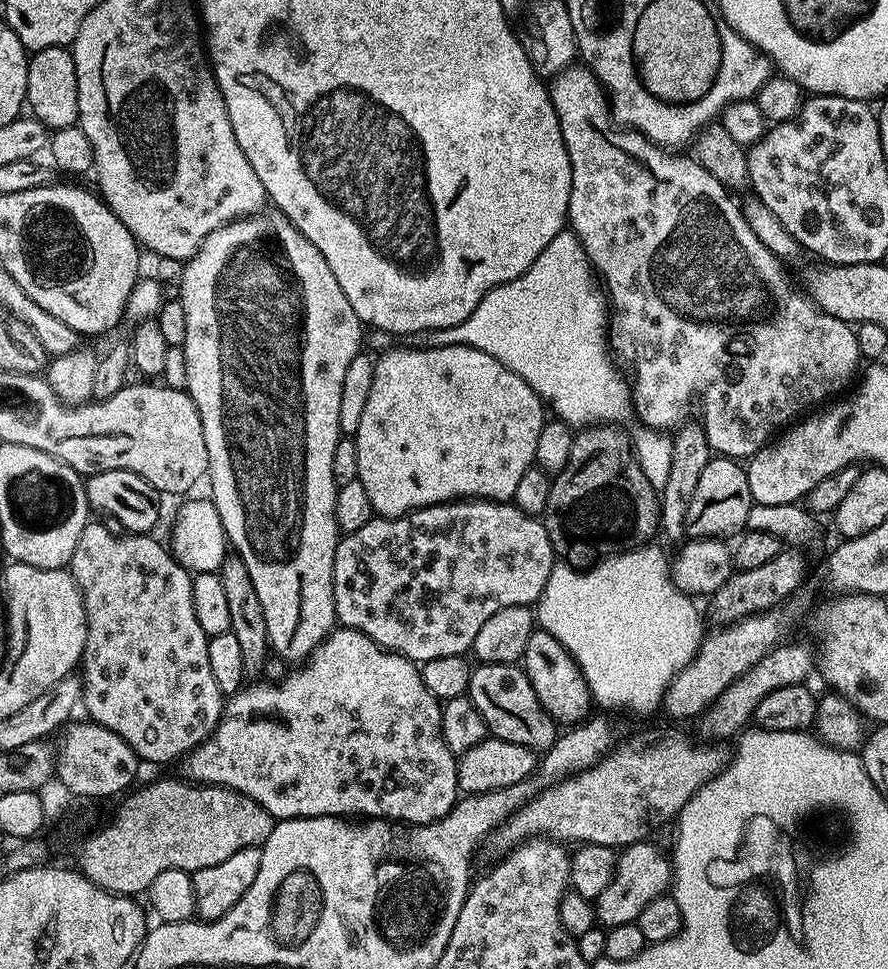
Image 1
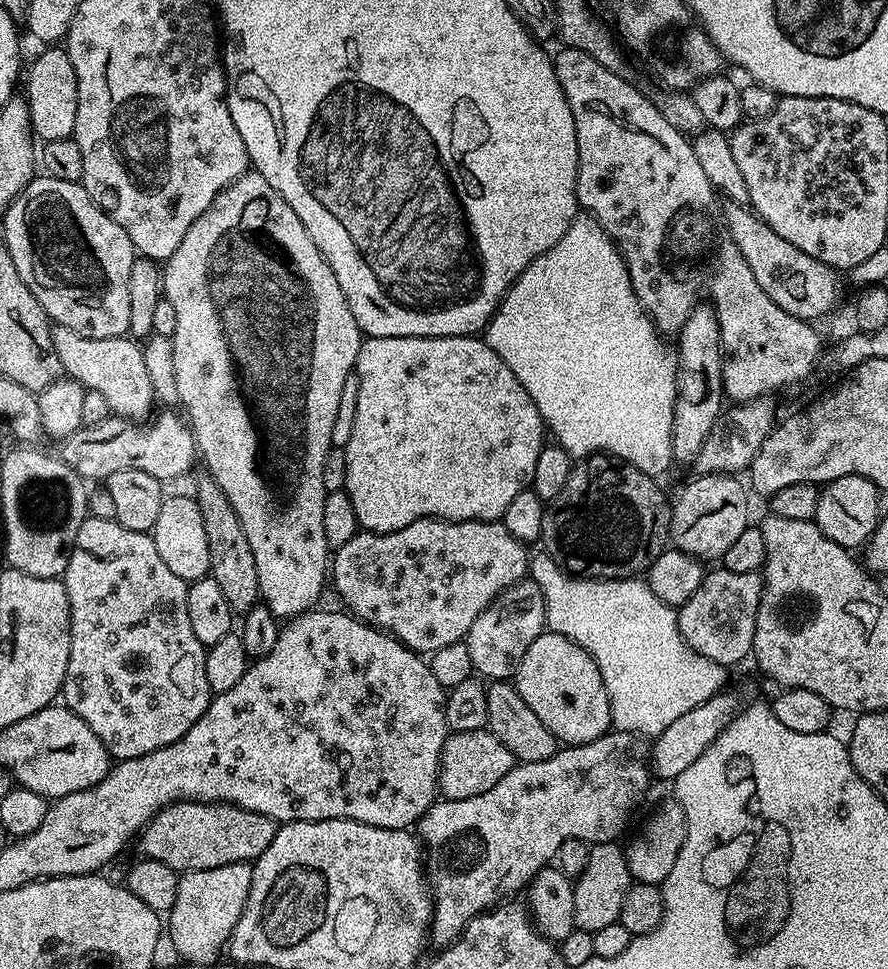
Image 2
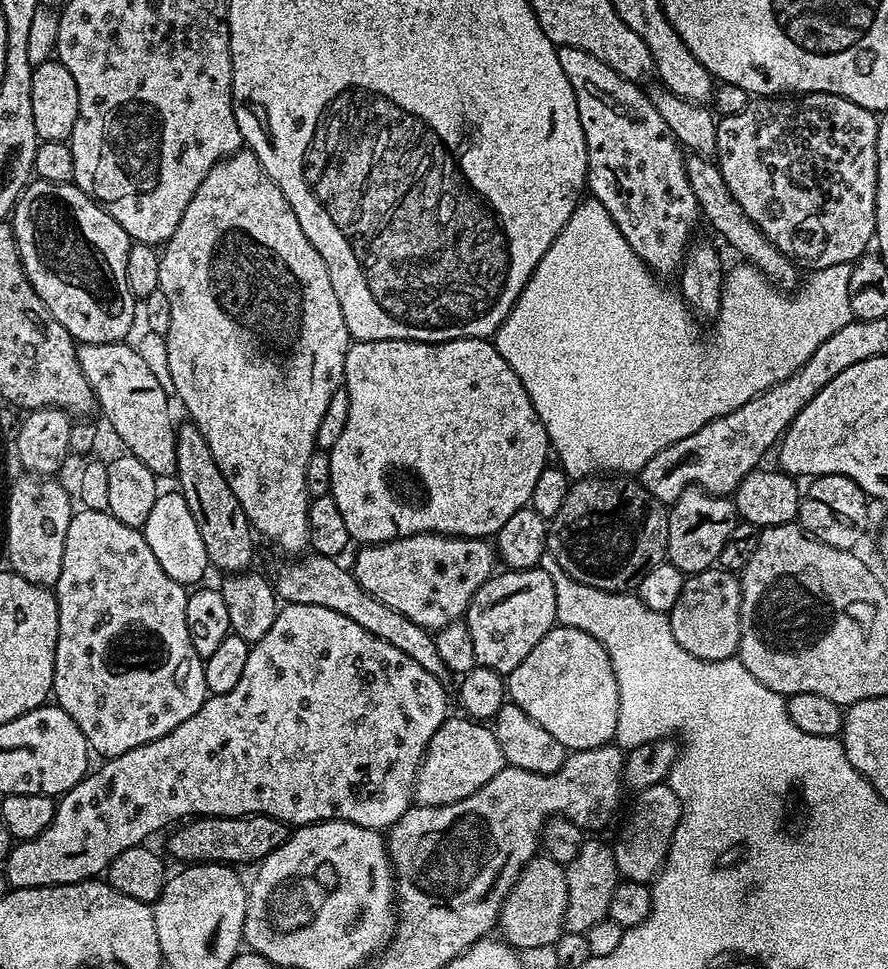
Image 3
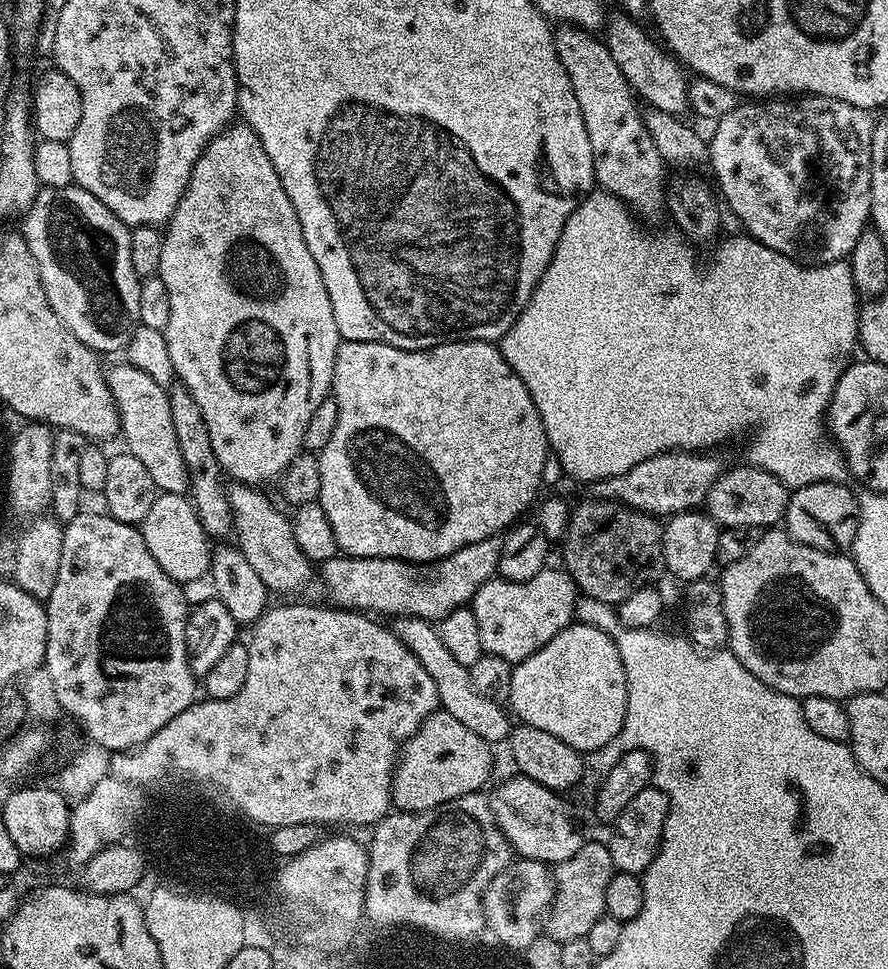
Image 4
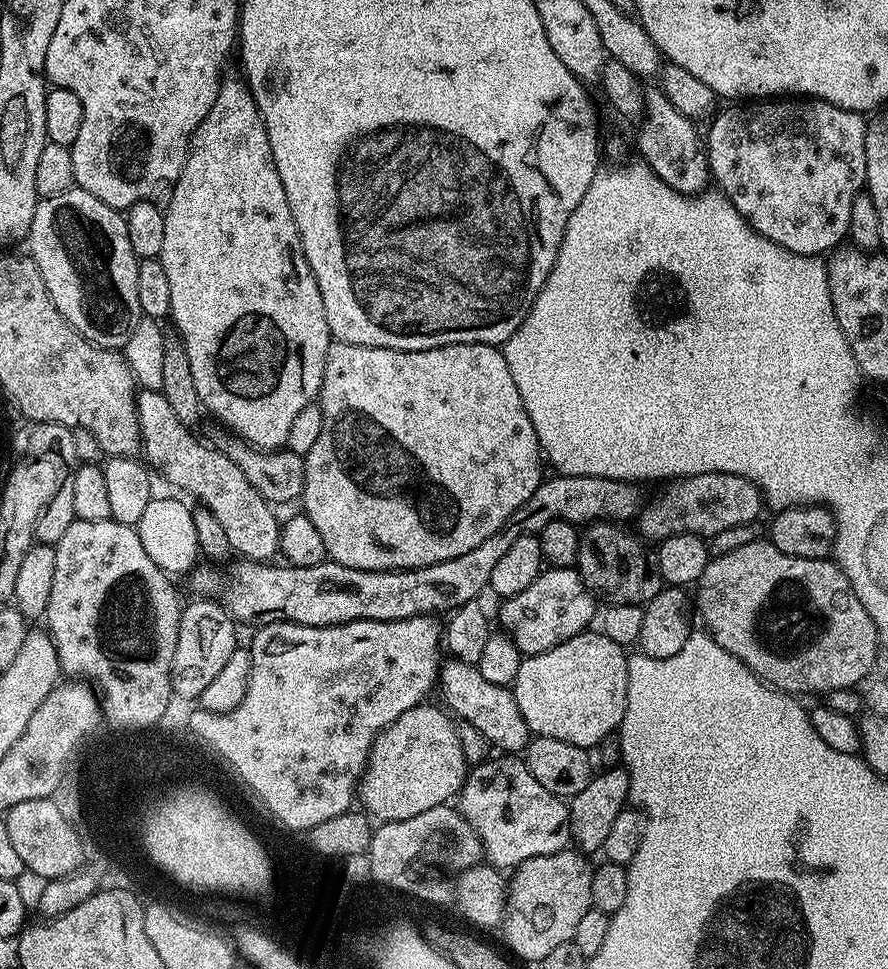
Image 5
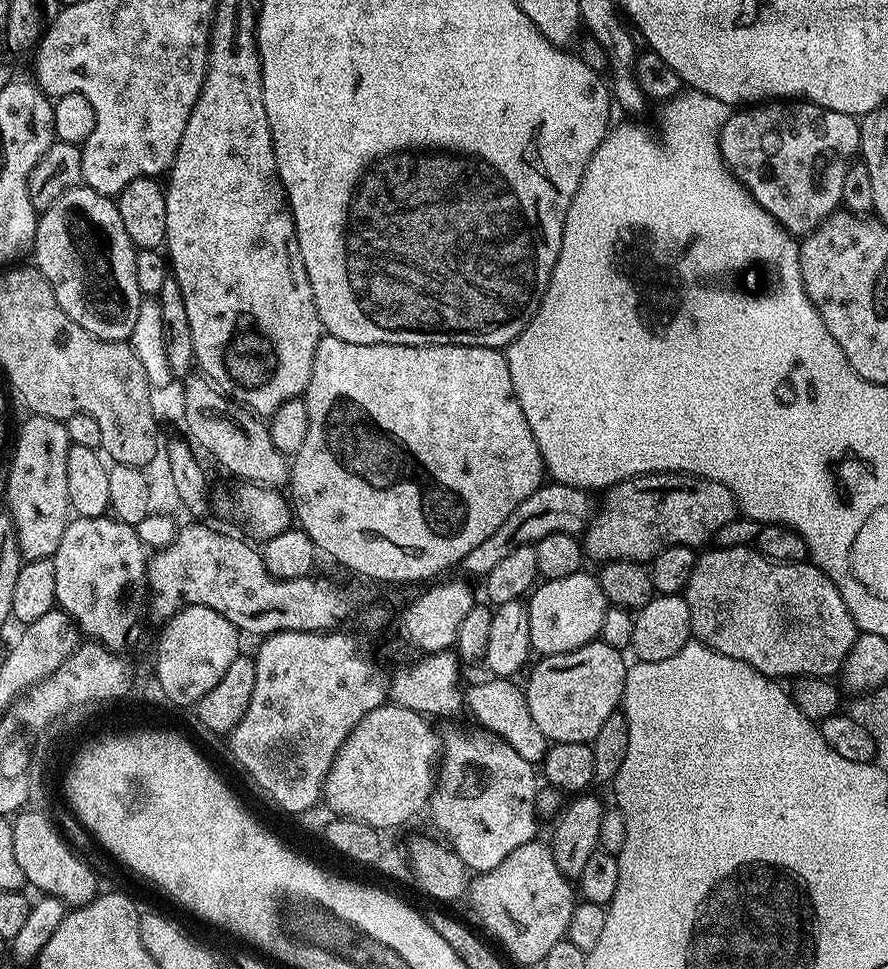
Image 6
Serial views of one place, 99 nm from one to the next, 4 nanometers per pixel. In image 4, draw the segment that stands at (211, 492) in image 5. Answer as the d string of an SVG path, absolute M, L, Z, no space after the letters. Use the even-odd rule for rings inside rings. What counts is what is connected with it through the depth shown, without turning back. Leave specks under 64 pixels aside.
M127 362L116 364L107 369L110 394L116 403L120 415L120 431L123 447L154 478L154 486L160 492L188 492L188 471L186 462L182 462L182 450L178 450L178 438L174 434L174 421L170 419L170 402L168 388L154 382L138 366ZM233 483L228 488L228 501L232 511L232 531L235 547L246 556L246 561L258 574L269 593L280 595L280 598L292 598L295 592L304 592L318 576L314 571L313 561L298 550L298 542L294 542L292 521L283 516L266 497L259 487L251 484Z

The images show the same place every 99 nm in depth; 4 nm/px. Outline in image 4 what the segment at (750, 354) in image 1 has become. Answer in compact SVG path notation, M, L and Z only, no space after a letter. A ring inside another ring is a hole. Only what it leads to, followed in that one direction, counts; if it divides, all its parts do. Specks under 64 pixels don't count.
M557 27L554 39L558 58L570 78L570 86L574 86L574 98L578 98L578 107L582 109L582 122L586 122L586 134L590 138L590 150L594 154L596 184L611 196L617 196L619 200L624 201L637 217L658 215L660 208L662 212L666 204L666 163L659 156L658 149L654 146L649 131L646 130L644 112L632 87L626 82L622 70L618 70L618 62L614 62L603 39L585 32L583 28Z

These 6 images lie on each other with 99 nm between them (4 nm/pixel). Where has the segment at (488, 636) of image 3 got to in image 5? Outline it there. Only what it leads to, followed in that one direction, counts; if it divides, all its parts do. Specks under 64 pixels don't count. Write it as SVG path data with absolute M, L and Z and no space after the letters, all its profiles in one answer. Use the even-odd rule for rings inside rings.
M549 567L541 572L522 594L514 594L503 601L500 608L499 627L515 642L518 650L524 656L533 656L539 652L550 650L562 642L577 636L585 631L592 619L597 619L597 597L580 577L575 567Z

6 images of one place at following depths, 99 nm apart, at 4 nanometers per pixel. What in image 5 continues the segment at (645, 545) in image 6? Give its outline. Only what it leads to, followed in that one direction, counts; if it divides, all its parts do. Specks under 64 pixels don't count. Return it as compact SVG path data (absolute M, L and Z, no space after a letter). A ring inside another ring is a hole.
M733 472L685 476L664 485L664 492L658 493L649 504L647 501L638 513L639 535L652 542L683 532L711 538L714 534L722 534L722 530L730 530L730 526L742 526L761 515L760 488Z

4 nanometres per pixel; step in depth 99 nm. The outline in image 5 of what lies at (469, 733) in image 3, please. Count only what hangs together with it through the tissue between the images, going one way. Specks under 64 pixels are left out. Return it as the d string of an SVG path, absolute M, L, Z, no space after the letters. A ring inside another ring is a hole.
M425 702L406 710L406 714L383 728L372 743L358 789L359 803L364 803L363 811L369 817L377 816L380 822L414 818L414 814L449 803L459 793L470 763L464 757L457 721L440 708Z

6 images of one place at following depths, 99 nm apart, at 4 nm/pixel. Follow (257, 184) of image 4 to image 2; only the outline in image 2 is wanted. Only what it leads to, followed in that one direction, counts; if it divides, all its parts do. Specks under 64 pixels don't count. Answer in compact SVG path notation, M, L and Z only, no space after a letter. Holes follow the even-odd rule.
M249 170L230 186L223 188L214 202L210 202L202 218L198 218L194 226L186 230L186 238L182 238L178 250L174 250L174 254L163 265L162 296L174 306L175 311L171 338L174 346L174 379L178 381L182 412L196 439L196 450L202 457L202 464L204 460L208 467L207 475L222 490L222 494L226 494L230 506L234 506L234 514L238 514L238 522L242 522L242 530L246 530L246 542L250 542L254 566L258 570L260 600L277 618L291 618L311 612L317 607L316 599L323 594L330 572L330 549L326 532L322 530L322 506L326 495L322 486L322 466L326 464L326 454L334 447L332 427L338 414L338 398L342 398L342 386L346 378L353 375L362 339L358 322L354 322L354 314L350 314L348 309L346 294L342 294L342 286L338 286L334 270L330 270L326 258L322 258L318 246L314 246L314 238L306 234L306 226L302 226L298 214L290 210L282 194L278 194L278 190L274 190L274 186L270 186L260 172Z

